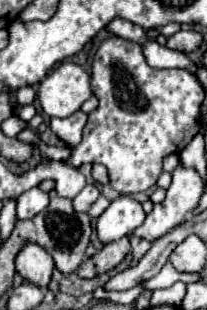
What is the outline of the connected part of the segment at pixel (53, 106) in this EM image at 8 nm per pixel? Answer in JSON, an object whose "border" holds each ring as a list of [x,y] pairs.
{"border":[[[60,63],[38,89],[38,101],[48,117],[68,117],[92,97],[90,75],[76,63]]]}

